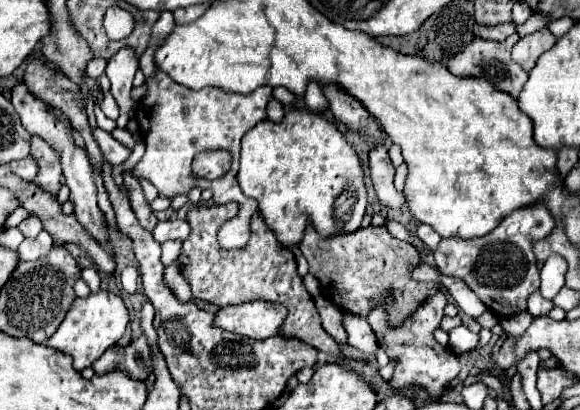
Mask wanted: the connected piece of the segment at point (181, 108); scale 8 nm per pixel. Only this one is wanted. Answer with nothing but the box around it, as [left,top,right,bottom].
[132,70,272,216]

